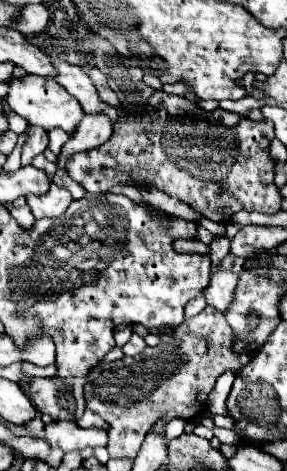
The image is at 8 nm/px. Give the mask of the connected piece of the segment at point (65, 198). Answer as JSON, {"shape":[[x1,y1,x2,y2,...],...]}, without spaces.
{"shape":[[54,182,50,184,50,190,42,196,28,196,26,204,30,206,34,218,58,218,66,212,70,206,72,196,66,188,56,186]]}

